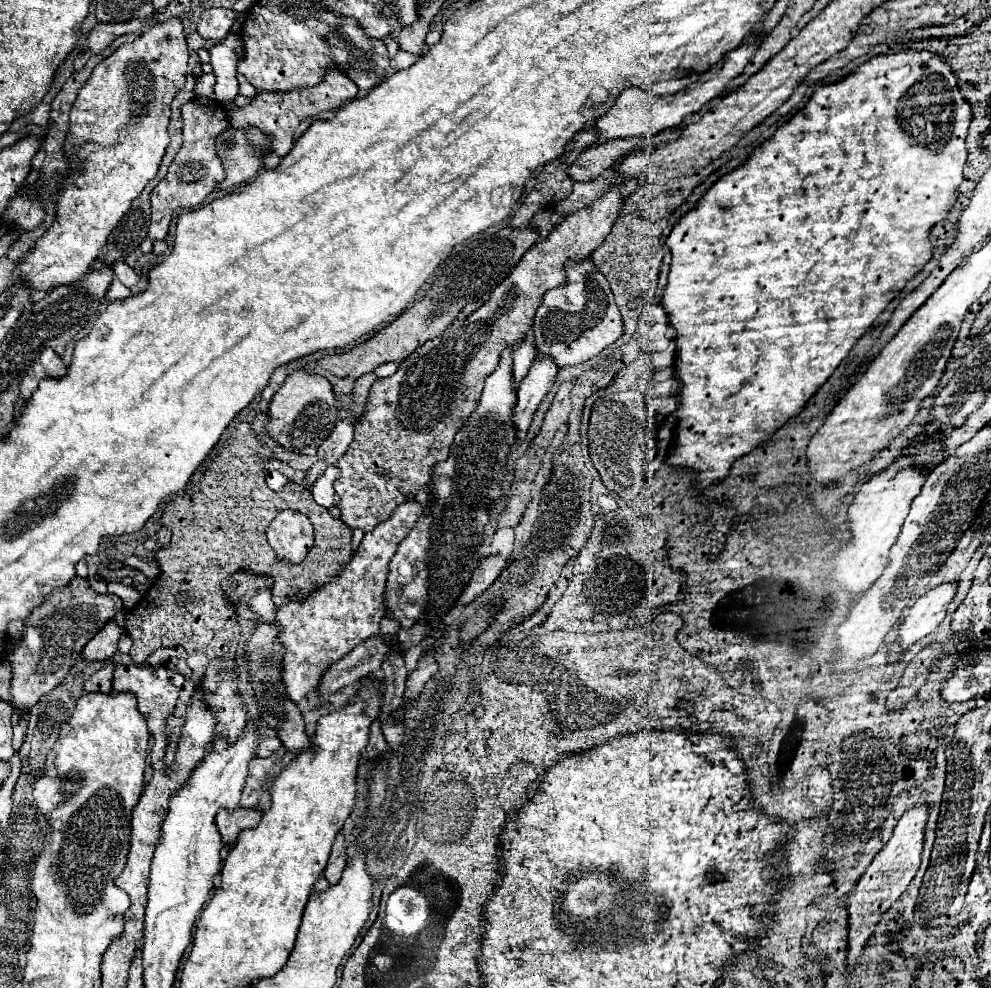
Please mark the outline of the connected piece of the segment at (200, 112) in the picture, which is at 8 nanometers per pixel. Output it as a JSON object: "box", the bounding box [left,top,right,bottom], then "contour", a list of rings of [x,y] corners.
{"box":[140,102,230,254],"contour":[[[188,102],[182,106],[182,118],[184,118],[184,144],[168,168],[166,182],[160,182],[150,194],[150,202],[152,202],[150,230],[148,230],[146,240],[140,246],[140,250],[144,254],[152,252],[152,242],[164,240],[168,236],[170,222],[178,210],[192,210],[192,208],[200,206],[204,202],[206,194],[210,194],[224,180],[224,168],[216,154],[216,142],[214,142],[218,138],[218,134],[222,134],[224,130],[230,128],[230,120],[228,120],[228,114],[222,108],[222,104],[218,104],[218,102],[210,102],[210,104]]]}

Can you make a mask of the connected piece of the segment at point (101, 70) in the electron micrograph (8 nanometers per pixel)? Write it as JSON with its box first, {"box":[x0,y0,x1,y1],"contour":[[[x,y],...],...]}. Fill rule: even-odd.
{"box":[18,18,188,292],"contour":[[[170,18],[164,24],[156,24],[134,42],[122,44],[114,54],[104,58],[92,72],[90,80],[78,92],[78,98],[70,112],[70,136],[64,142],[64,154],[72,164],[70,176],[54,196],[56,220],[34,242],[30,252],[18,262],[18,280],[30,290],[50,292],[56,286],[72,284],[90,270],[90,264],[98,258],[110,232],[120,222],[132,200],[146,188],[156,176],[164,150],[170,142],[170,102],[182,90],[188,70],[188,46],[180,18]]]}

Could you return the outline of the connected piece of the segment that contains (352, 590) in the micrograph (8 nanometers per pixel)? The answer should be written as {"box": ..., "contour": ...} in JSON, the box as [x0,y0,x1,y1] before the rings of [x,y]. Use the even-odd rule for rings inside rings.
{"box":[278,500,422,702],"contour":[[[416,500],[400,504],[392,518],[378,524],[372,532],[364,534],[358,552],[352,554],[350,562],[342,568],[338,578],[328,586],[322,586],[316,594],[310,594],[302,602],[290,600],[278,610],[280,622],[280,642],[286,648],[282,678],[286,684],[288,698],[300,702],[308,692],[318,688],[322,674],[346,656],[354,646],[376,636],[380,630],[380,620],[384,616],[384,582],[388,576],[388,562],[398,550],[398,544],[408,536],[416,524],[422,506]]]}

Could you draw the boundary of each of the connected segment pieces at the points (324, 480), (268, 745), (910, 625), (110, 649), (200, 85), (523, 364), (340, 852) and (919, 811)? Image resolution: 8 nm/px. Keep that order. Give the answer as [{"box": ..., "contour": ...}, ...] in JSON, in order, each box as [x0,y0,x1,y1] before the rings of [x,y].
[{"box":[312,466,340,510],"contour":[[[328,466],[326,472],[322,474],[322,478],[318,478],[318,482],[312,486],[312,496],[314,496],[316,504],[320,504],[326,510],[330,510],[334,504],[334,480],[336,480],[338,472],[340,470],[336,466]]]},{"box":[256,736,282,758],"contour":[[[272,736],[272,738],[262,738],[262,740],[260,740],[260,746],[256,748],[256,756],[268,758],[268,756],[272,756],[280,746],[282,746],[282,742],[280,742],[276,736]]]},{"box":[888,578,960,662],"contour":[[[960,578],[946,580],[946,582],[930,588],[926,594],[922,594],[914,602],[914,606],[910,608],[908,618],[900,626],[896,644],[892,646],[892,652],[888,654],[888,658],[892,662],[896,658],[900,658],[900,654],[904,652],[904,648],[912,646],[916,640],[928,636],[930,632],[934,632],[938,628],[938,624],[946,616],[948,604],[952,602],[952,598],[954,598],[954,594],[958,590],[958,582],[960,582]]]},{"box":[82,622,122,660],"contour":[[[108,622],[82,650],[82,660],[110,660],[118,652],[118,638],[122,628],[116,622]]]},{"box":[196,72,216,102],"contour":[[[214,72],[210,74],[204,74],[198,82],[196,82],[196,98],[200,102],[210,102],[214,98],[214,84],[216,84],[216,76]]]},{"box":[512,342,536,386],"contour":[[[522,342],[514,350],[514,368],[512,368],[512,382],[514,382],[514,386],[520,386],[520,382],[524,380],[524,376],[530,370],[534,358],[536,358],[536,348],[534,348],[532,342]]]},{"box":[324,832,346,886],"contour":[[[340,832],[336,836],[336,842],[332,846],[332,854],[330,854],[328,866],[324,870],[324,878],[328,880],[330,886],[334,886],[336,882],[340,882],[344,866],[346,866],[346,848],[344,848],[344,832]]]},{"box":[846,804,928,966],"contour":[[[916,804],[910,808],[894,828],[894,836],[886,844],[884,850],[878,852],[878,856],[868,866],[866,874],[858,880],[856,890],[846,896],[848,912],[850,912],[850,936],[848,936],[848,964],[854,966],[854,962],[864,952],[864,946],[868,938],[872,936],[880,916],[900,898],[900,894],[908,888],[912,878],[916,876],[920,868],[920,854],[924,846],[924,828],[928,822],[928,806]]]}]

